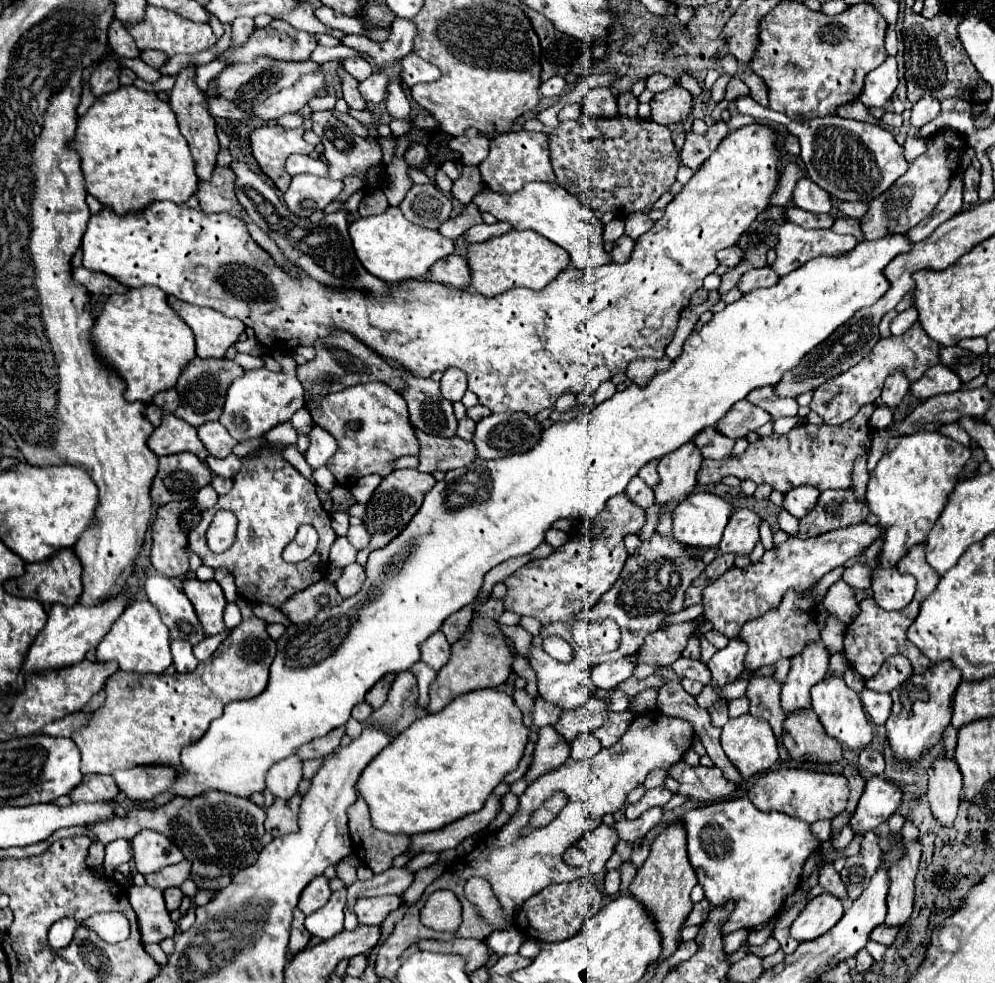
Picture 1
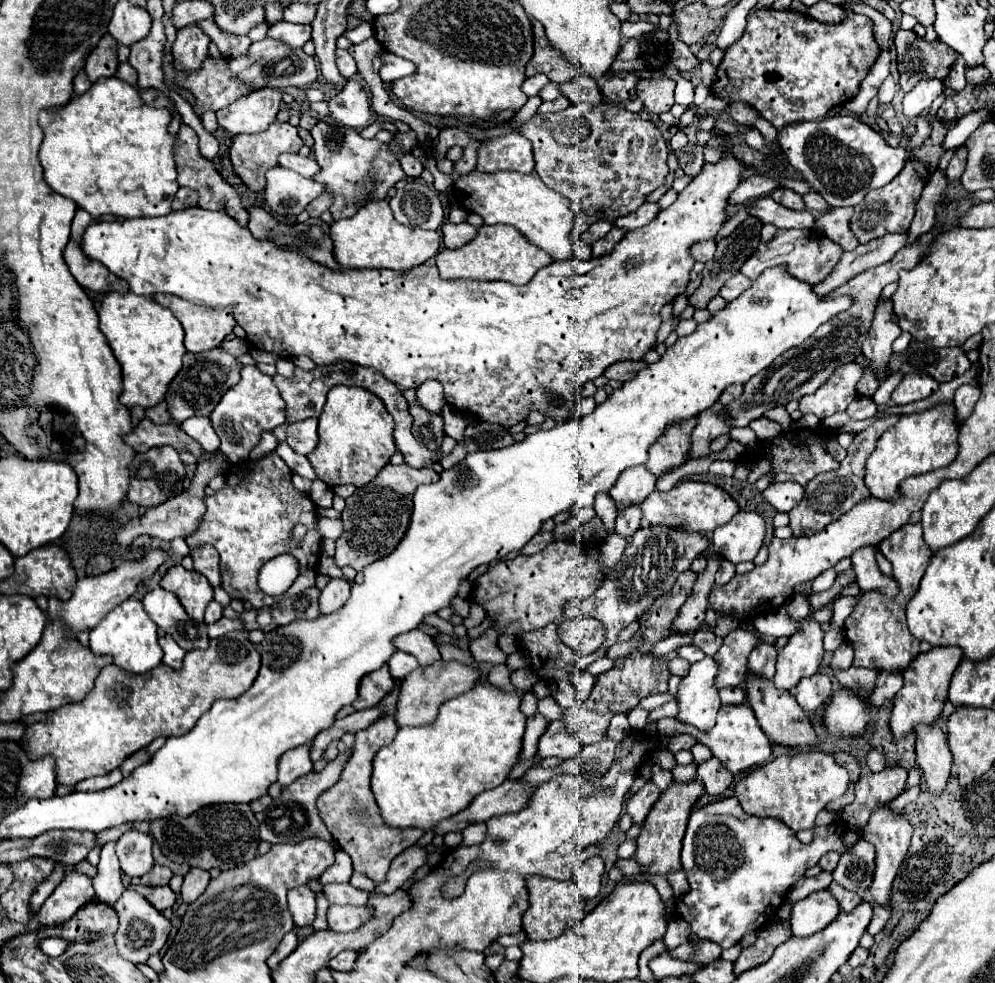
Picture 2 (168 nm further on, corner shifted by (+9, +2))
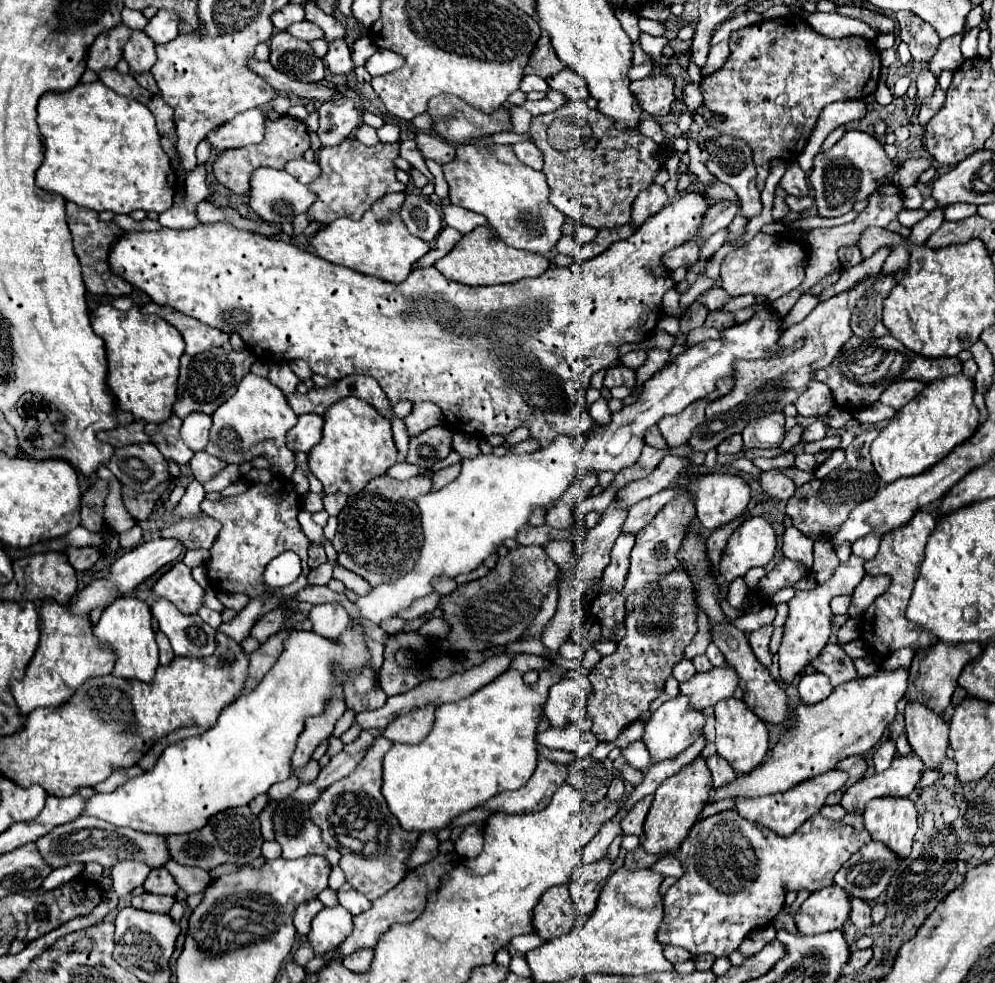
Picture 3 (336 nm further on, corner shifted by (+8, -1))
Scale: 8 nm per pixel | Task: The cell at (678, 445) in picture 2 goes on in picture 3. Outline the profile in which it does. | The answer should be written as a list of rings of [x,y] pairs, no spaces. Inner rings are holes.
[[[698,399],[696,403],[690,403],[680,415],[666,415],[664,419],[660,419],[658,427],[662,437],[668,441],[670,449],[678,445],[686,445],[692,431],[706,421],[704,419],[706,405],[708,405],[708,399]]]

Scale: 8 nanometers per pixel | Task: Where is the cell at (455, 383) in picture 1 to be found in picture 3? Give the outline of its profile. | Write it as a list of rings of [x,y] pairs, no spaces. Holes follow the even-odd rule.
[[[416,403],[412,413],[404,419],[408,437],[416,437],[422,431],[442,423],[442,411],[434,403]]]

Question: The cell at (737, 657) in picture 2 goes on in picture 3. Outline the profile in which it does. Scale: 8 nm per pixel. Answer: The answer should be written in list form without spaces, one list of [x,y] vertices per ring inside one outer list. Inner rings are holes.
[[[714,667],[708,673],[696,673],[692,679],[680,683],[680,695],[686,695],[690,707],[700,711],[708,705],[716,705],[718,701],[732,697],[736,685],[738,677],[732,667]]]

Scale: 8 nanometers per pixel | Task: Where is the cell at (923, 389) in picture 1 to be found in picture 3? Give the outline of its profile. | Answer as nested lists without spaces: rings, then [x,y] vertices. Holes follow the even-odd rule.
[[[894,381],[882,395],[880,395],[880,401],[884,405],[890,405],[894,409],[900,409],[904,407],[908,401],[912,401],[920,391],[924,389],[924,383],[920,381]]]

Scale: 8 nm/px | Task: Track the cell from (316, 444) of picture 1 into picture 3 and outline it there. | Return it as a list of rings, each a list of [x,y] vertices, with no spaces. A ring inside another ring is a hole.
[[[300,415],[298,423],[288,431],[286,435],[286,445],[298,453],[298,451],[310,451],[320,439],[322,439],[322,427],[324,427],[324,417],[322,415]]]

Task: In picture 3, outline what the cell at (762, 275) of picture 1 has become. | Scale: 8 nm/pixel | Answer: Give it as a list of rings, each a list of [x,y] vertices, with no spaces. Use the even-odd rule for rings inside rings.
[[[712,287],[708,293],[704,293],[700,297],[700,303],[704,303],[704,307],[710,311],[720,311],[728,303],[728,299],[730,297],[726,291],[722,291],[720,287]]]

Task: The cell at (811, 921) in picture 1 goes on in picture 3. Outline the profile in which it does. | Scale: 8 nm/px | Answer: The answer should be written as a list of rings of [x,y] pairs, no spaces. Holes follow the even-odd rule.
[[[836,885],[810,893],[798,909],[794,921],[802,935],[816,935],[842,929],[850,917],[850,897]]]

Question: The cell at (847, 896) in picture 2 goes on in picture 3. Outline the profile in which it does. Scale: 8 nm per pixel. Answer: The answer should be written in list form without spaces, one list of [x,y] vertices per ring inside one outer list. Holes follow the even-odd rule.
[[[852,899],[852,915],[850,921],[858,927],[858,929],[868,929],[872,927],[872,917],[870,917],[870,903],[868,901],[856,901]]]

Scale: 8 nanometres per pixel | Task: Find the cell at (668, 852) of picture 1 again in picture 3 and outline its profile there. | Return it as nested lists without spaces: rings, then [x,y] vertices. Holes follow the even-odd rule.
[[[700,755],[696,757],[684,771],[678,775],[672,775],[660,783],[660,787],[654,793],[652,807],[648,811],[646,823],[644,823],[644,849],[648,853],[674,853],[680,849],[680,843],[688,835],[690,827],[696,823],[698,813],[708,801],[708,795],[712,793],[712,777],[706,767],[706,759]]]

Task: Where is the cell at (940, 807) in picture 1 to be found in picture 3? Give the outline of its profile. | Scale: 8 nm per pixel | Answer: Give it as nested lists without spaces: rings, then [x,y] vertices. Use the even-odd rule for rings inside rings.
[[[906,703],[904,707],[906,735],[912,749],[926,767],[940,767],[948,749],[948,723],[922,703]]]

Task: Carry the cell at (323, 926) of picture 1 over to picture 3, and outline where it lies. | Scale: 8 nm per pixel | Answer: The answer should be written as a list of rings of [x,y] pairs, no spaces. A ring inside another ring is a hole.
[[[344,891],[344,893],[338,893],[338,901],[342,907],[346,907],[352,915],[358,915],[366,909],[370,909],[370,901],[366,899],[366,895],[358,893],[358,891]]]

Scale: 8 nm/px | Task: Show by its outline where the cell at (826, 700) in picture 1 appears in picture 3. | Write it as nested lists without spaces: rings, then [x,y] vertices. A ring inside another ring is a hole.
[[[806,673],[802,675],[800,683],[798,683],[798,693],[800,693],[800,699],[804,703],[818,703],[822,699],[826,699],[830,693],[832,693],[832,685],[830,685],[830,679],[824,675],[824,673]]]

